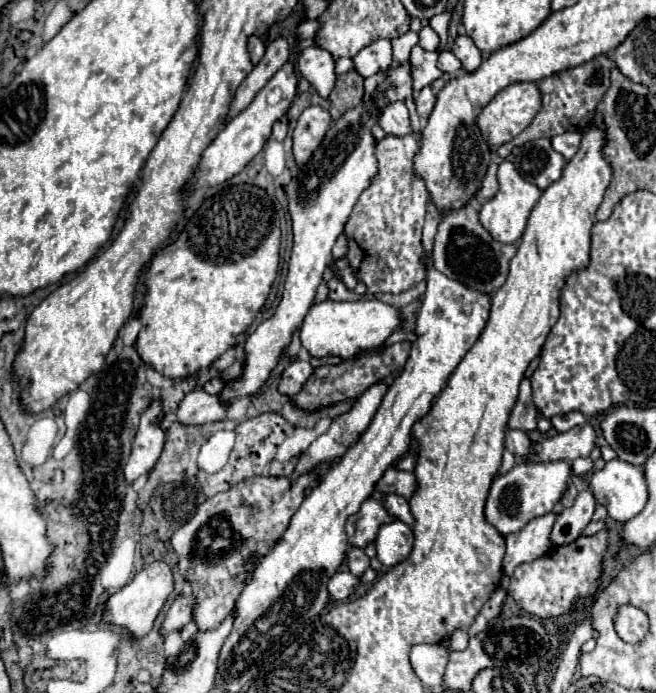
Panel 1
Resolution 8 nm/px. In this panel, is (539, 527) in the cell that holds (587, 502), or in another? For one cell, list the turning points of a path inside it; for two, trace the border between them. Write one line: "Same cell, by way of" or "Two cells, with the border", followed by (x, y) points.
Two cells, with the border (553, 547), (552, 541), (550, 540), (550, 536), (552, 533), (552, 528), (556, 523), (556, 518), (558, 517), (558, 510)

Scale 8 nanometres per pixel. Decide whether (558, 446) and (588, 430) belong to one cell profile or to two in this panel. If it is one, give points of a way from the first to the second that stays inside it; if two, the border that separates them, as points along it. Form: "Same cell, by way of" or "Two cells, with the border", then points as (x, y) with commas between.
Same cell, by way of (564, 440), (579, 443)

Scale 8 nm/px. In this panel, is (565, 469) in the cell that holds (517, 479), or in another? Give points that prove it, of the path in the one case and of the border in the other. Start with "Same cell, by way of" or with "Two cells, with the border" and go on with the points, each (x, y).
Same cell, by way of (539, 483)

